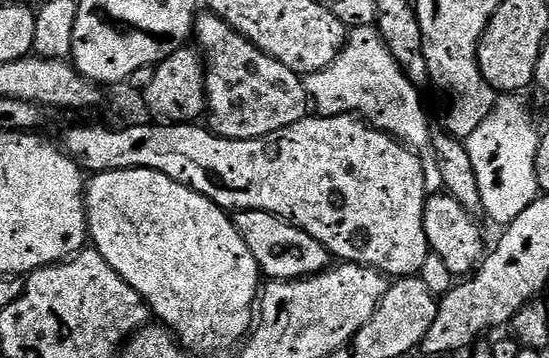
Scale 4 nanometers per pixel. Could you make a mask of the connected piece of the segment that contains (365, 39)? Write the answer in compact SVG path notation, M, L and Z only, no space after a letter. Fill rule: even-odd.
M375 27L353 28L349 31L344 49L328 68L307 73L303 77L311 107L321 116L355 114L373 128L393 136L412 149L422 162L426 190L430 194L444 192L442 169L438 167L436 152L432 149L434 129L428 125L424 104L420 101L421 89L413 84L402 66L390 54L386 42Z

